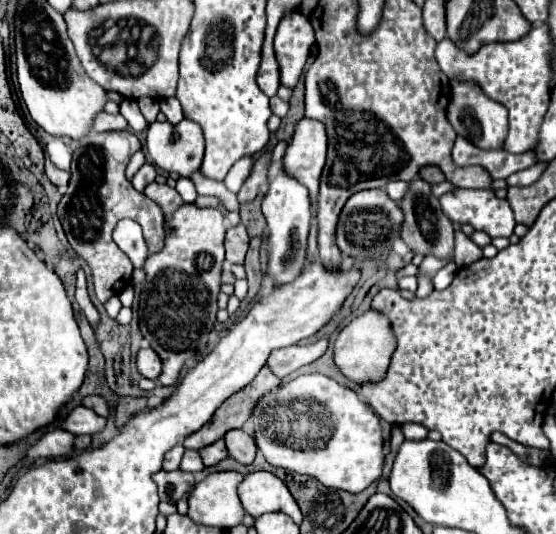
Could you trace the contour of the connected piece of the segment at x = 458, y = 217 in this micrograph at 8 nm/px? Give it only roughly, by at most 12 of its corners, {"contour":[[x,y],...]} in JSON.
{"contour":[[455,189],[443,213],[489,237],[511,237],[513,209],[495,191]]}

